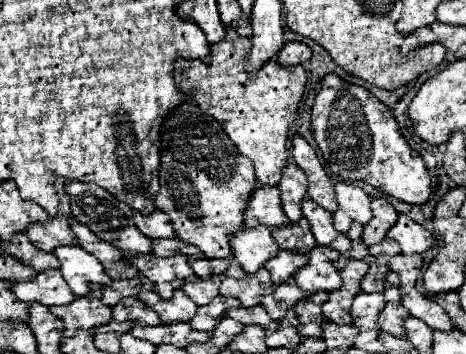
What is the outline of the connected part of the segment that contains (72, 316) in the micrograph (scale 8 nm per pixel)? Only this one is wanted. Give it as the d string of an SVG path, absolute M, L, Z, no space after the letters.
M97 296L77 298L75 304L69 304L67 308L51 308L51 312L55 312L55 316L67 324L65 338L75 336L75 332L81 328L89 330L111 322L111 308L101 304Z

